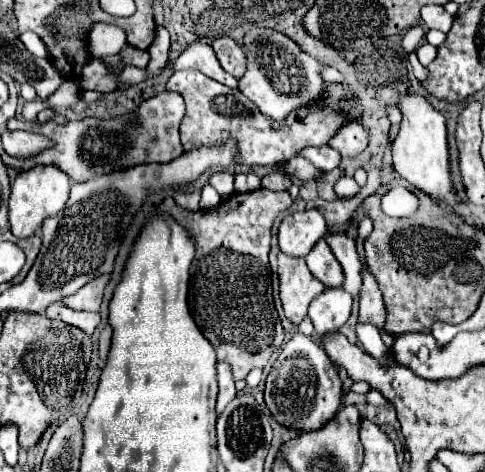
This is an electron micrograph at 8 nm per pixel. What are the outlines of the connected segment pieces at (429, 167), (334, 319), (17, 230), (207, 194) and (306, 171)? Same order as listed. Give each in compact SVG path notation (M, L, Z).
M405 94L399 98L397 108L403 114L399 134L393 140L393 166L407 182L439 200L441 206L453 206L455 194L449 178L449 152L447 152L447 128L445 118L431 102L421 94Z
M325 288L309 306L309 318L315 326L315 334L327 334L339 330L351 314L351 294L339 288Z
M33 166L31 170L21 172L11 186L11 198L9 198L11 232L17 238L33 236L41 228L41 222L47 216L53 216L59 210L63 210L67 198L69 198L69 178L59 168L55 168L55 166Z
M205 184L201 190L201 208L215 208L219 206L219 194L211 184Z
M291 158L287 164L285 164L285 170L287 170L287 174L295 174L295 176L299 176L301 180L313 180L313 178L317 178L321 172L317 170L317 168L313 168L311 164L309 164L309 160L305 160L305 158Z

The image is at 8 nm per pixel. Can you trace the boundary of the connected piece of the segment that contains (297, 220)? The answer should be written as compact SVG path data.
M319 210L295 212L279 226L279 248L287 256L307 256L319 238L327 234L325 218Z

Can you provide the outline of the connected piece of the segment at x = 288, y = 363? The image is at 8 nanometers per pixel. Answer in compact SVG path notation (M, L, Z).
M297 332L285 344L267 376L265 404L273 418L287 428L299 428L305 432L319 430L337 414L341 406L341 384L337 368L325 350L315 344L313 338Z

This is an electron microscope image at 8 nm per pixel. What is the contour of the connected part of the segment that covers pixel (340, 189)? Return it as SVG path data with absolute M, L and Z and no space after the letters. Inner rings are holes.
M341 176L337 182L335 182L335 194L337 196L355 196L359 192L359 186L357 184L349 184L349 178Z

